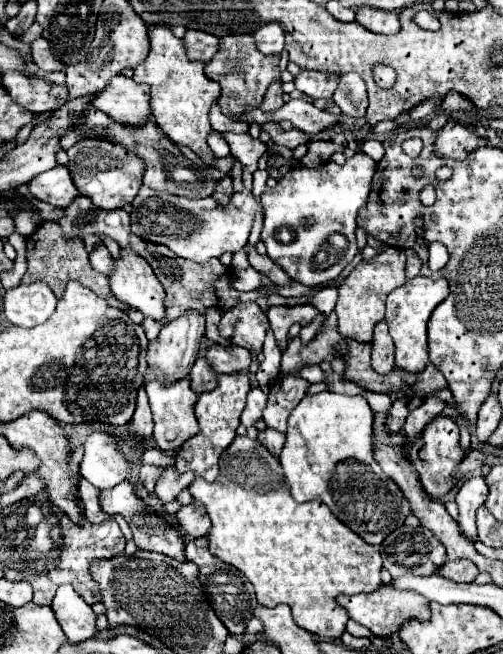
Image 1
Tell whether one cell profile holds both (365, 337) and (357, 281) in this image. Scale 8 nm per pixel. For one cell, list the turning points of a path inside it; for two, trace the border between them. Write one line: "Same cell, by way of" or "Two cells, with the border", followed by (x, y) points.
Same cell, by way of (353, 309)

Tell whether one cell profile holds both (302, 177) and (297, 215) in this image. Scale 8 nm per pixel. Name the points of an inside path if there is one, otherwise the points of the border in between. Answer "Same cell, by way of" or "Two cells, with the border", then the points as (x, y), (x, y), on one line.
Same cell, by way of (300, 197)

